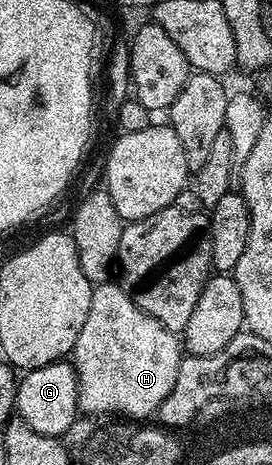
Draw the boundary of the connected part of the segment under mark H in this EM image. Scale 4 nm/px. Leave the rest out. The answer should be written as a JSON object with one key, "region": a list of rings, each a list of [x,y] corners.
{"region":[[[118,282],[94,285],[91,289],[89,318],[85,318],[85,326],[81,326],[81,334],[77,334],[77,342],[75,343],[75,351],[73,353],[73,367],[79,379],[80,409],[84,413],[120,412],[118,414],[120,417],[130,418],[135,422],[146,421],[146,416],[154,417],[158,413],[161,402],[165,402],[165,398],[169,398],[169,390],[173,390],[173,382],[177,382],[177,370],[179,369],[180,362],[183,361],[183,357],[184,353],[181,351],[180,337],[176,333],[165,330],[165,326],[161,326],[161,322],[157,322],[157,318],[149,318],[149,314],[145,314],[145,310],[141,310],[137,306],[137,302],[133,302],[133,298],[129,298],[129,294],[125,294],[125,290]]]}

